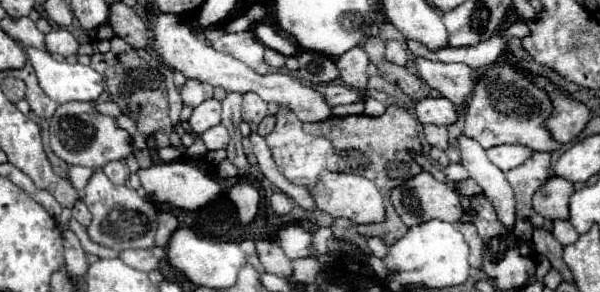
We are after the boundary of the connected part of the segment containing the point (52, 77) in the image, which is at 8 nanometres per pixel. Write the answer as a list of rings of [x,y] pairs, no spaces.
[[[27,47],[27,61],[33,65],[39,87],[55,103],[95,101],[103,91],[103,77],[87,65],[55,61],[47,51]]]

